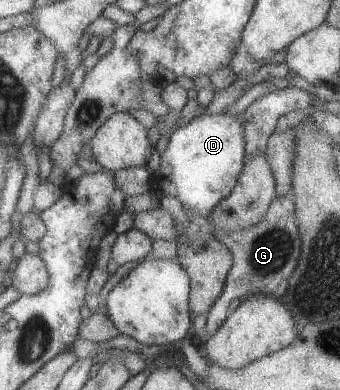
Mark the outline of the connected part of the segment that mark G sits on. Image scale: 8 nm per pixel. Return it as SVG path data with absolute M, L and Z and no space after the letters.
M277 195L270 203L264 219L260 219L251 227L234 232L215 232L218 239L230 252L232 264L229 268L221 295L208 309L205 331L213 335L220 323L230 314L229 301L231 299L243 300L252 295L279 297L287 289L287 277L295 267L295 261L300 254L300 235L296 225L294 204L291 199L279 198Z

